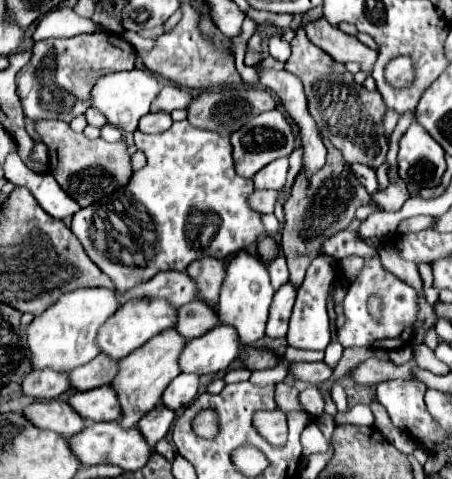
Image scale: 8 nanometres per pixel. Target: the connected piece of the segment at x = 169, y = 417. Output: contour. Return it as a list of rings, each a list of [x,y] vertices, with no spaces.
[[[160,403],[140,419],[138,429],[140,429],[142,437],[146,439],[146,443],[150,447],[154,447],[160,439],[164,439],[168,435],[172,421],[174,421],[174,411],[170,411],[166,405]]]

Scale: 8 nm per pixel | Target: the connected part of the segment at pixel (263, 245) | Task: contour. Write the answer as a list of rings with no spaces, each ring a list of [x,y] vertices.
[[[270,235],[262,237],[262,239],[256,243],[256,249],[258,249],[258,257],[260,257],[260,261],[262,261],[266,267],[280,255],[280,245],[278,245],[276,239],[270,237]]]

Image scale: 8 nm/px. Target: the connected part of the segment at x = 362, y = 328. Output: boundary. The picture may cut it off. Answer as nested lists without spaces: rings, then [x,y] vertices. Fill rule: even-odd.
[[[374,255],[374,257],[364,259],[364,267],[360,269],[356,281],[348,285],[346,297],[342,301],[342,313],[344,313],[346,321],[336,331],[336,339],[342,343],[343,348],[372,346],[374,349],[378,343],[378,349],[380,349],[382,339],[384,341],[392,339],[392,349],[404,347],[400,343],[410,343],[410,339],[412,339],[412,331],[414,331],[414,323],[416,323],[416,315],[418,315],[418,293],[414,291],[414,287],[410,287],[408,283],[400,281],[396,275],[386,271],[380,263],[380,257]],[[370,297],[378,297],[382,301],[378,317],[372,317],[368,313]]]

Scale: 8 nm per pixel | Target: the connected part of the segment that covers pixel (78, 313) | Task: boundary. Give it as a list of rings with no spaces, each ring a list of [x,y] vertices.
[[[80,289],[62,295],[62,299],[50,305],[42,315],[34,317],[26,329],[32,369],[54,369],[68,373],[92,361],[98,355],[98,347],[94,345],[96,331],[116,309],[116,295],[110,289]]]

